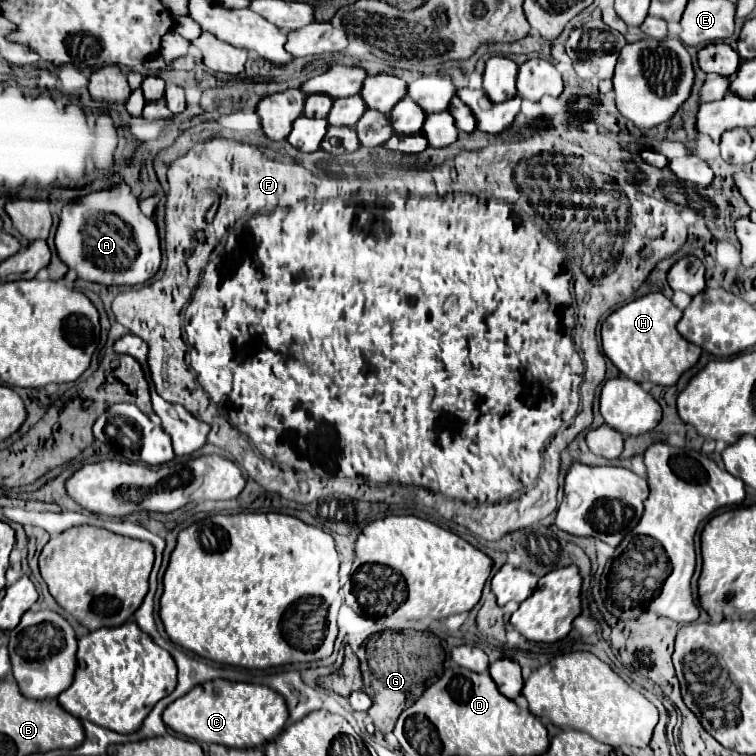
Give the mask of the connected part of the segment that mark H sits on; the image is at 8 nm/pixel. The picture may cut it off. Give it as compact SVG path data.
M660 292L646 294L616 312L602 324L602 348L612 364L630 380L644 382L646 376L660 386L674 386L700 358L700 346L688 342L676 330L682 312Z

